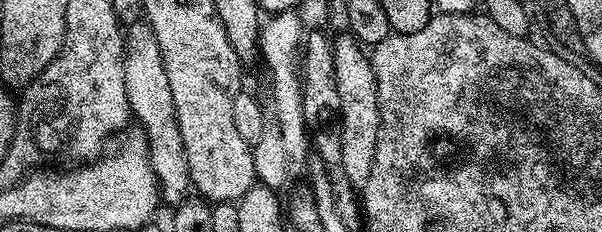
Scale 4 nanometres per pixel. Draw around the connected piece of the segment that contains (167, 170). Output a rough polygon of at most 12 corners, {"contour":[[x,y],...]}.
{"contour":[[147,20],[127,26],[126,99],[169,206],[189,194],[182,135]]}

